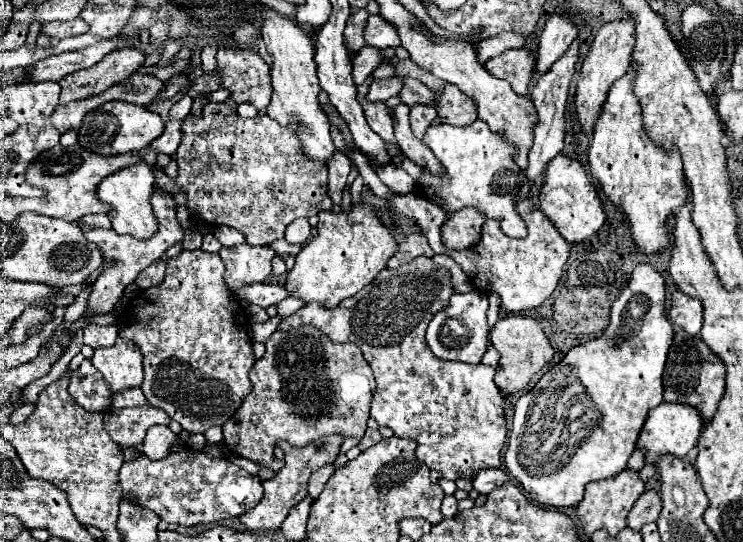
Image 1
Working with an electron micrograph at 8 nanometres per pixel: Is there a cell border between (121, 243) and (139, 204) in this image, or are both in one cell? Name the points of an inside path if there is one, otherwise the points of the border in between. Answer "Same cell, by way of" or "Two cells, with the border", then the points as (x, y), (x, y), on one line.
Two cells, with the border (112, 227), (117, 234), (130, 234), (135, 238), (145, 239)

